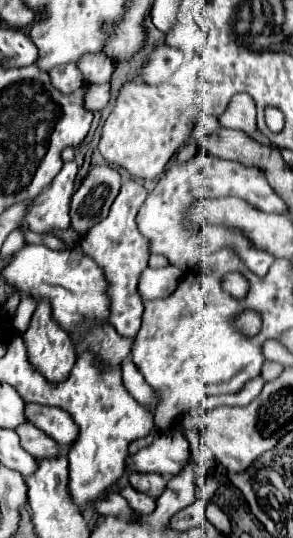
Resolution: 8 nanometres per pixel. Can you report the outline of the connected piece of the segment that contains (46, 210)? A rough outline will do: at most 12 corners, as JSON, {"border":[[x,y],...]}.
{"border":[[76,162],[32,200],[32,232],[68,230]]}

